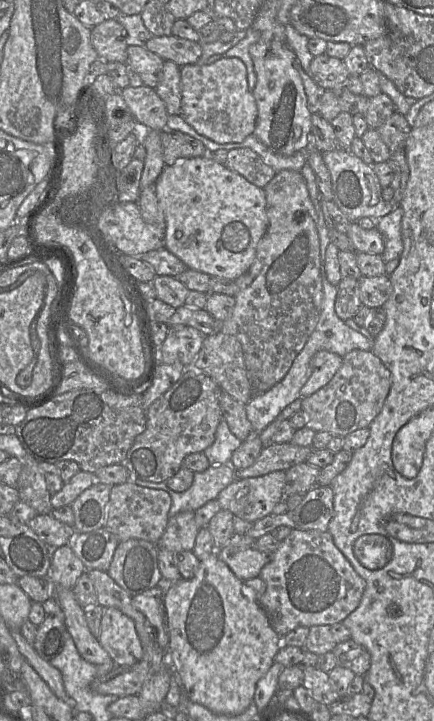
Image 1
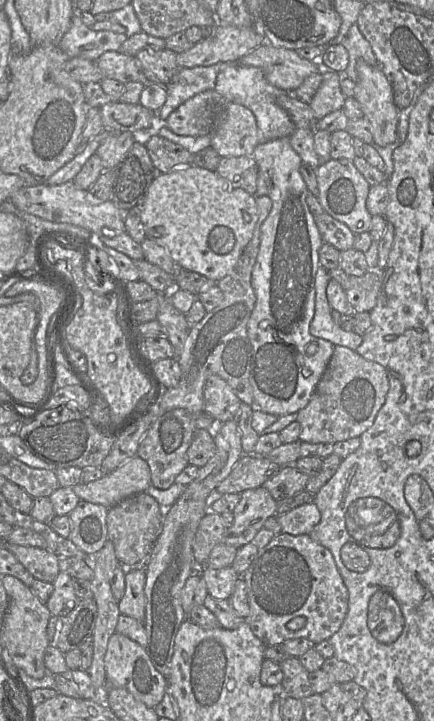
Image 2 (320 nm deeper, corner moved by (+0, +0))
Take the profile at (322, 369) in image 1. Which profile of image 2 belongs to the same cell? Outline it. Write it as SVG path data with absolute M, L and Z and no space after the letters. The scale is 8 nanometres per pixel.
M289 138L259 143L253 158L267 183L272 209L261 228L260 248L251 278L256 304L247 324L252 345L250 383L256 409L284 416L298 413L307 406L333 353L334 345L331 342L314 337L309 331L315 314L315 278L320 266L319 249L323 239L306 201L309 190L300 172L303 162L292 148Z

